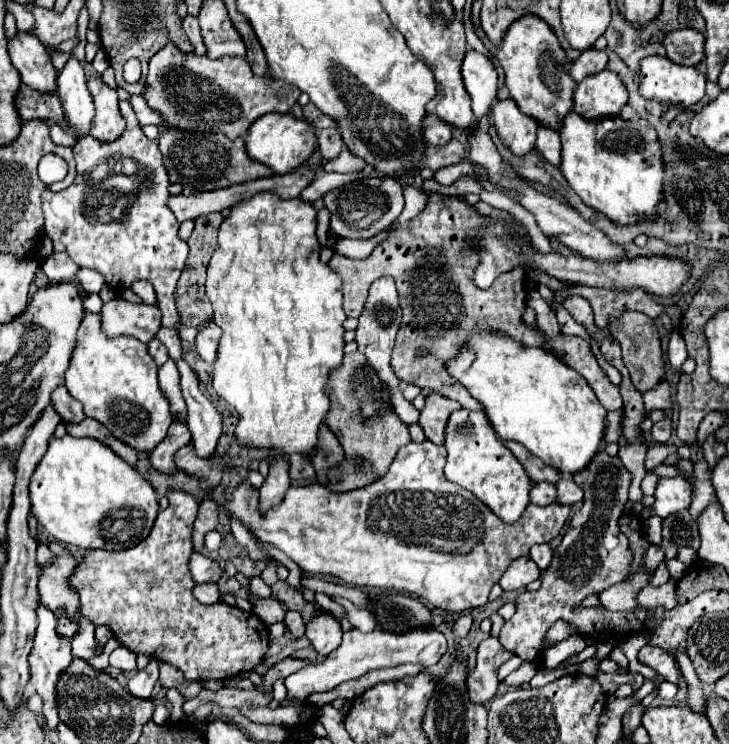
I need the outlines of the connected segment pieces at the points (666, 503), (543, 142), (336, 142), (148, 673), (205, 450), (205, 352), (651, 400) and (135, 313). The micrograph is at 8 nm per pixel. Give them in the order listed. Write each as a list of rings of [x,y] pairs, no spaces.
[[[659,478],[653,512],[659,518],[681,512],[691,504],[691,484],[685,478]]]
[[[539,126],[537,130],[537,148],[535,148],[549,164],[559,166],[561,164],[561,144],[557,130],[549,130],[545,126]]]
[[[325,128],[325,130],[319,130],[319,150],[321,150],[321,156],[325,160],[333,160],[339,156],[339,152],[343,150],[343,140],[341,140],[341,132],[337,128]]]
[[[153,658],[145,670],[139,670],[135,676],[129,678],[127,688],[137,698],[151,698],[157,680],[159,680],[159,662]]]
[[[185,360],[177,362],[177,370],[179,370],[181,392],[183,392],[183,398],[187,404],[187,412],[189,412],[187,426],[193,434],[191,442],[193,442],[197,454],[201,458],[207,458],[215,452],[217,440],[221,436],[221,414],[203,396],[203,392],[199,390],[199,380]]]
[[[211,320],[207,322],[207,326],[203,326],[199,330],[199,336],[197,336],[197,342],[195,342],[195,348],[199,352],[199,356],[213,364],[215,362],[215,356],[217,356],[217,342],[221,338],[221,330],[217,328],[217,324]]]
[[[659,382],[653,390],[645,392],[643,404],[645,404],[645,418],[649,418],[649,414],[653,410],[671,410],[673,402],[671,402],[671,394],[669,394],[669,384]]]
[[[113,298],[111,302],[103,304],[101,316],[103,330],[109,336],[131,334],[141,342],[149,342],[161,328],[161,312],[157,306],[133,304],[123,298]]]

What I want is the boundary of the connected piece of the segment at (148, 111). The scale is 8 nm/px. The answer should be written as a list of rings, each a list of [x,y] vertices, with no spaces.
[[[131,96],[131,100],[129,100],[129,102],[131,102],[131,106],[133,106],[133,110],[135,110],[137,120],[139,120],[139,124],[141,124],[141,126],[145,126],[145,124],[161,126],[161,114],[157,114],[157,110],[149,108],[149,106],[145,104],[143,96]]]

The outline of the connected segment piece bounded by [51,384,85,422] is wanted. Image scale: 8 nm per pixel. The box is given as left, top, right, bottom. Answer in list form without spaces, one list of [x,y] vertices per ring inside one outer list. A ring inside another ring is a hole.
[[[57,386],[57,390],[53,390],[51,394],[51,404],[55,406],[55,410],[61,414],[61,418],[65,420],[75,420],[75,422],[81,422],[85,418],[83,414],[83,408],[81,408],[81,402],[77,402],[67,390],[65,386]]]

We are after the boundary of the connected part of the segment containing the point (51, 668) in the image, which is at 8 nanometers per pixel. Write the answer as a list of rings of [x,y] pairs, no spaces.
[[[39,606],[37,608],[37,620],[39,620],[39,628],[35,632],[35,646],[33,646],[33,652],[29,656],[29,664],[31,664],[31,682],[29,686],[37,690],[37,694],[43,698],[43,714],[47,718],[47,726],[49,728],[57,728],[59,724],[59,714],[57,714],[57,702],[55,702],[55,684],[57,684],[57,678],[69,668],[69,662],[73,660],[73,654],[71,654],[71,644],[65,640],[65,638],[59,638],[57,632],[55,632],[55,624],[57,624],[57,618],[51,610],[45,610],[45,606]]]

